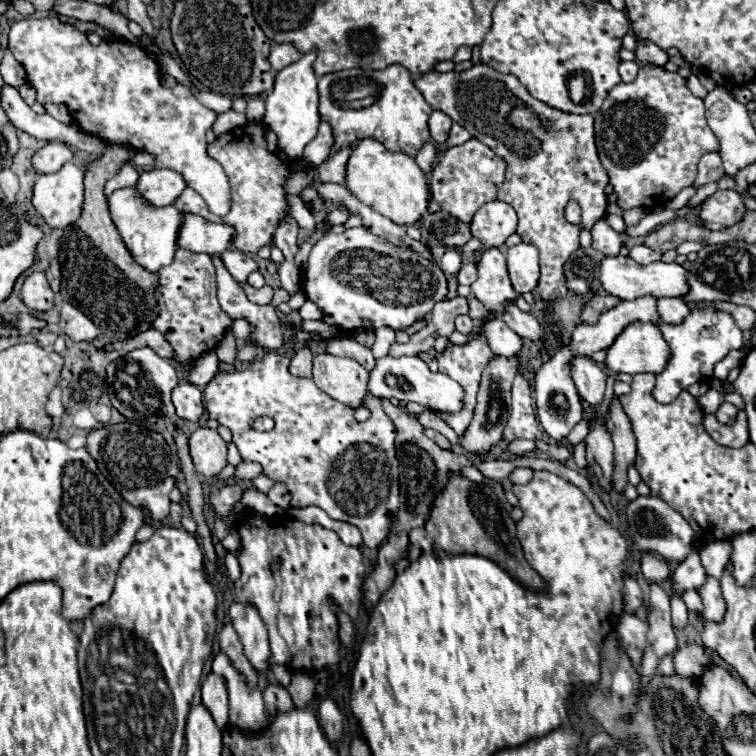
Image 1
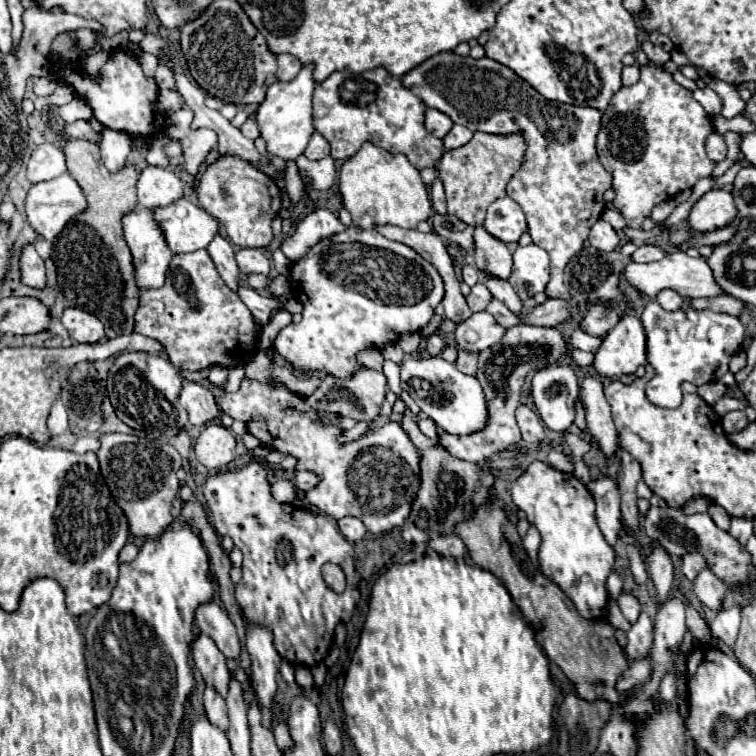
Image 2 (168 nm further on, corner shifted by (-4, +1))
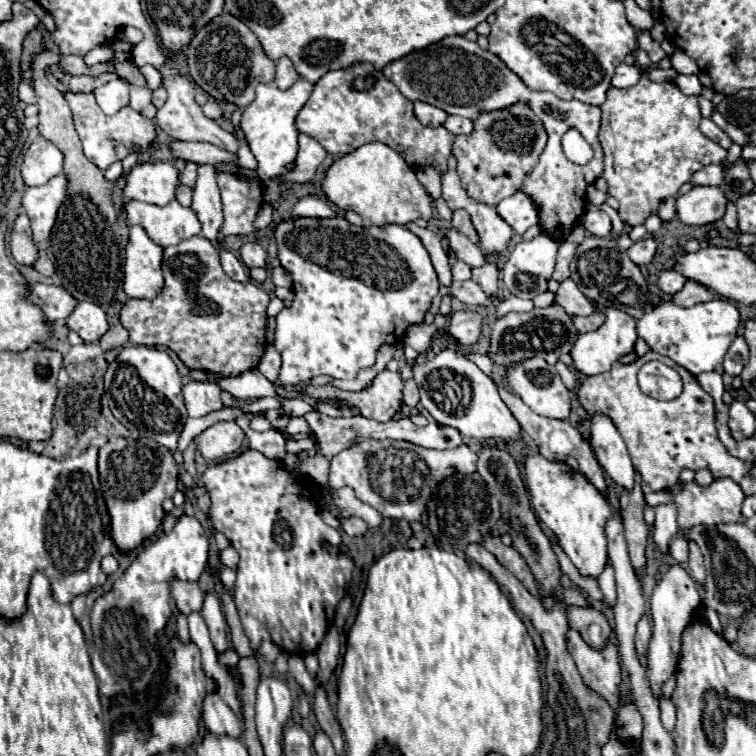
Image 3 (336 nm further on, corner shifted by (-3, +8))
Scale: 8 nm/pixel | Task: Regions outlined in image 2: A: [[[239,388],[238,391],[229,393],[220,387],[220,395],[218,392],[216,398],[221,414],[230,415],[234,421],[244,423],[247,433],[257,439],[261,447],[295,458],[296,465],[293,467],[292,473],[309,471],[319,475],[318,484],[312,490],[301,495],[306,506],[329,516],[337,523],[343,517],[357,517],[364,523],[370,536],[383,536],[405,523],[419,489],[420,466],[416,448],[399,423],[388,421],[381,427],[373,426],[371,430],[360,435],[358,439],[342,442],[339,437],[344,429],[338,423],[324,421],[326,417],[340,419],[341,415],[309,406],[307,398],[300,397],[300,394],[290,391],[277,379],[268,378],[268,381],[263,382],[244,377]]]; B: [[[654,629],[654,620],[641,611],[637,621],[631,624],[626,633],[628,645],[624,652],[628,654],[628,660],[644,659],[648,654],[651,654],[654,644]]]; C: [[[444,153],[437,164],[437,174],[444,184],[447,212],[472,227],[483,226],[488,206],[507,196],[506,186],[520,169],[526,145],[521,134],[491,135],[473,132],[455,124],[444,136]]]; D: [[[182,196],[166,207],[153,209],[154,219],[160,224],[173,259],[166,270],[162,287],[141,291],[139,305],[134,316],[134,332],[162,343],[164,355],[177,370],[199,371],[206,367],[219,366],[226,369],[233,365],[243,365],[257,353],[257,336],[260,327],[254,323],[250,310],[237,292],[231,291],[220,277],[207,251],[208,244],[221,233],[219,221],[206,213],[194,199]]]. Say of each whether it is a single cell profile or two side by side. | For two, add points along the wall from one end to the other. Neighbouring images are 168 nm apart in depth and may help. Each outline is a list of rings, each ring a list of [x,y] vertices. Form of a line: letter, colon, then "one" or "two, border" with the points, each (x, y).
A: one
B: one
C: two, border (473, 132), (468, 142), (445, 152)
D: two, border (206, 249), (200, 248), (198, 250), (176, 252), (173, 254)

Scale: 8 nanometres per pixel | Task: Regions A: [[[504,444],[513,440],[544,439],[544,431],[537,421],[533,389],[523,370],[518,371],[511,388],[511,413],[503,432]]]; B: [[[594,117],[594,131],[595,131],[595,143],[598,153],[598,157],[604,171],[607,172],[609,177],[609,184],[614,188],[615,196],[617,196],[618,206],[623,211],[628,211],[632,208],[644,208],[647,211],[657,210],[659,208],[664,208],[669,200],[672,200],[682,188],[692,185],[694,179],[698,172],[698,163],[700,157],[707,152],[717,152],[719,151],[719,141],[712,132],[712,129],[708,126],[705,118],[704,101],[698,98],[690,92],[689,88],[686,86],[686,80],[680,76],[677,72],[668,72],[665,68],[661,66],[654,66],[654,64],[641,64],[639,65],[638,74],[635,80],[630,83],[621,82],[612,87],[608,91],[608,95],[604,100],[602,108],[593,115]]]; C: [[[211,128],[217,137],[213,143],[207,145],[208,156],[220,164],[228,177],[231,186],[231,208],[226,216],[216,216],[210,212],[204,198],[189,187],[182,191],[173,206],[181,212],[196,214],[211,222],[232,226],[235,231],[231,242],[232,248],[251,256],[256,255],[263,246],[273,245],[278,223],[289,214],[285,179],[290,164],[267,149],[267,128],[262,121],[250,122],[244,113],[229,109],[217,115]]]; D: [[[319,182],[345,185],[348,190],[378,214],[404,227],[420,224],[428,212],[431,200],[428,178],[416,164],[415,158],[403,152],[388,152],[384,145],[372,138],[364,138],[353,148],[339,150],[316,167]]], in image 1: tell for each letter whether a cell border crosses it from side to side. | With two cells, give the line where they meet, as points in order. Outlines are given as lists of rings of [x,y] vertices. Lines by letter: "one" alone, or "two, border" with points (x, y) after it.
A: one
B: one
C: two, border (248, 121), (232, 129), (217, 137)
D: two, border (352, 148), (345, 164), (345, 184)

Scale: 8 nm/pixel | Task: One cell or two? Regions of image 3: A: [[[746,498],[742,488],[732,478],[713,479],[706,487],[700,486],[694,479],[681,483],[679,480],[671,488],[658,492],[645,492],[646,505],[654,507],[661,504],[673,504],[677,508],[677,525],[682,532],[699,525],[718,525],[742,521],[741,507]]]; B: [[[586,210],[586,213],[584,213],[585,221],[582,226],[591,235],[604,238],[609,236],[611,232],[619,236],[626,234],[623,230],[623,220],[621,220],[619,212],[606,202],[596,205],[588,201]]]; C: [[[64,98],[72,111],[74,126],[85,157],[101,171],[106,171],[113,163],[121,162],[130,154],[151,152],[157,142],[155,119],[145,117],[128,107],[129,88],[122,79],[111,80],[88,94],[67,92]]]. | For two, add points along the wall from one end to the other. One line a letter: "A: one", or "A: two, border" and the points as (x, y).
A: one
B: two, border (587, 211), (601, 209), (609, 217), (610, 229), (612, 231)
C: two, border (94, 91), (93, 95), (96, 103), (105, 114), (111, 116), (123, 106), (127, 107)

